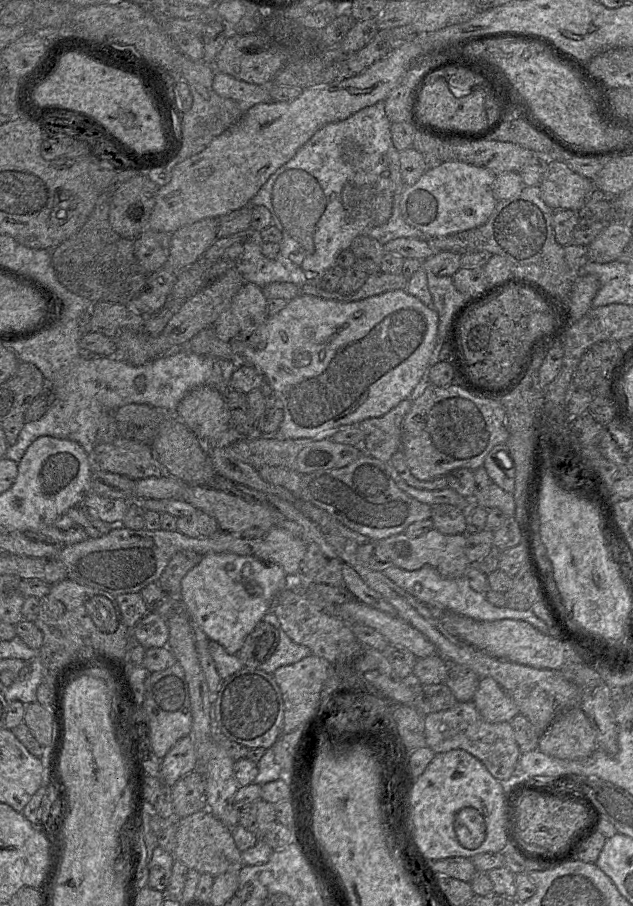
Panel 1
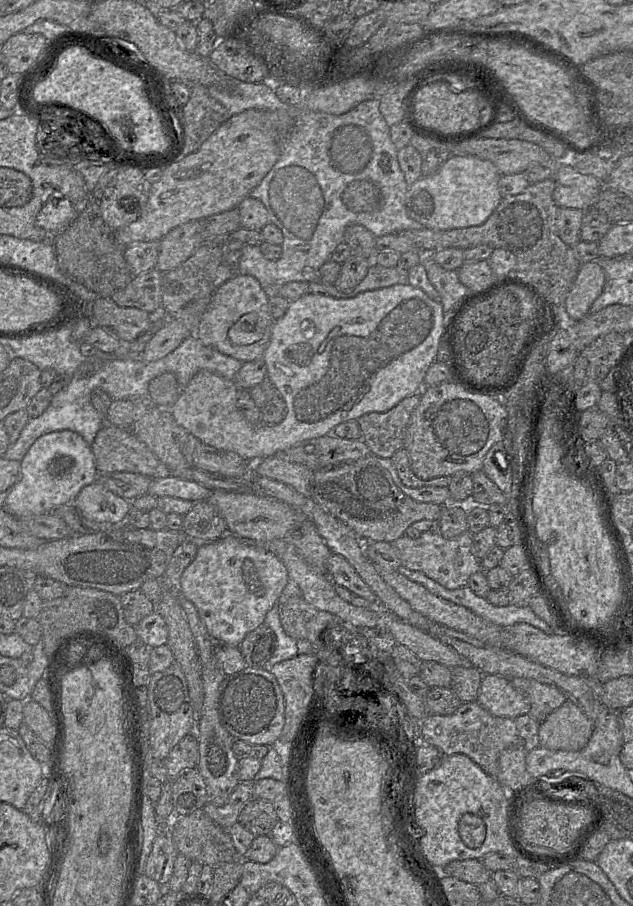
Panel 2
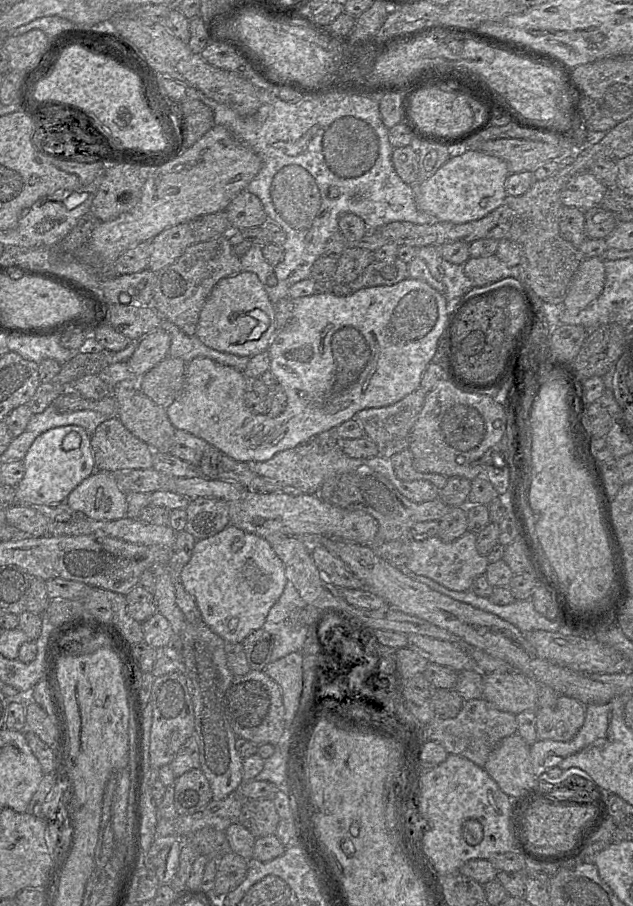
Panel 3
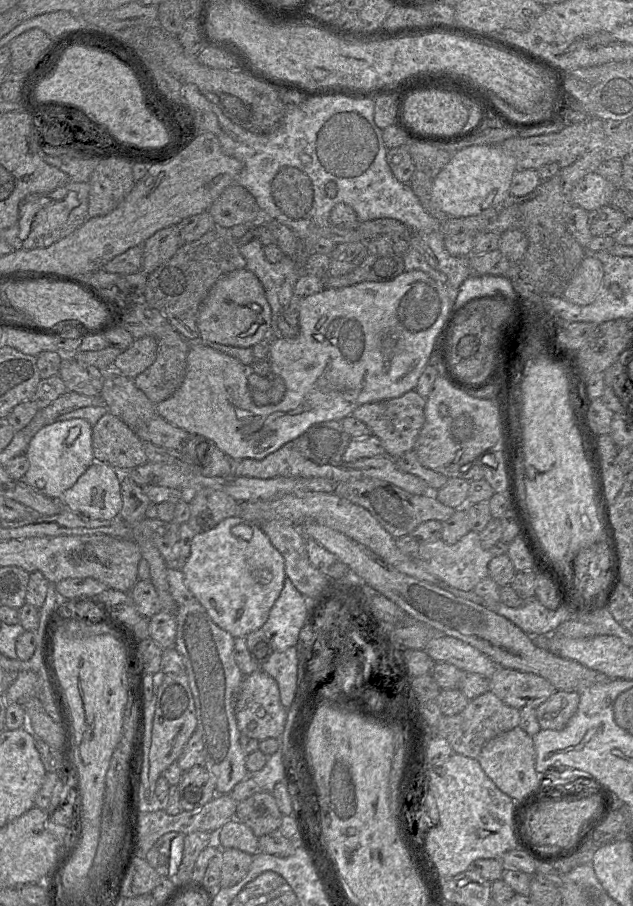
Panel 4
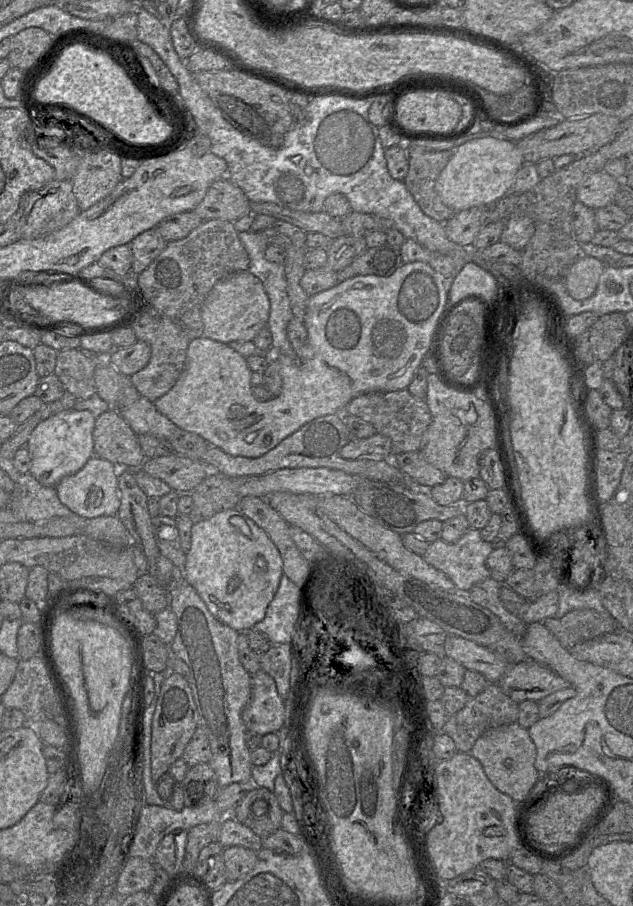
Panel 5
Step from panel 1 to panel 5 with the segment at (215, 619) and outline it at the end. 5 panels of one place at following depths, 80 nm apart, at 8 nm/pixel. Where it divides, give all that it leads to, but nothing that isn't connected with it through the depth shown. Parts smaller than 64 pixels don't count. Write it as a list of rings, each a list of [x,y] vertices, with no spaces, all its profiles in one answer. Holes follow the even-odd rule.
[[[233,508],[193,524],[191,545],[182,571],[185,581],[196,590],[217,620],[237,632],[247,632],[265,617],[283,575],[283,562],[266,532],[238,508]]]

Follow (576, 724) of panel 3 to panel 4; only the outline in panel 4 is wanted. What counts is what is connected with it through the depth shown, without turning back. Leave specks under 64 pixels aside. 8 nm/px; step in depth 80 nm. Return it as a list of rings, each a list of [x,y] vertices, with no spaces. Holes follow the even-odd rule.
[[[556,691],[536,708],[536,716],[540,728],[563,729],[576,713],[579,701],[579,692]]]

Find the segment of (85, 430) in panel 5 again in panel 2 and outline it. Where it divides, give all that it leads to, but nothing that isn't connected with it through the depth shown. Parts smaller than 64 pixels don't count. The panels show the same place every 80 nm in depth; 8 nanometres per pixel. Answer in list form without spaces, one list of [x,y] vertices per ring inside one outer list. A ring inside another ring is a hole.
[[[70,430],[42,435],[20,463],[21,479],[1,497],[2,507],[17,518],[47,514],[54,507],[72,503],[79,491],[96,481],[99,474],[91,446]]]

